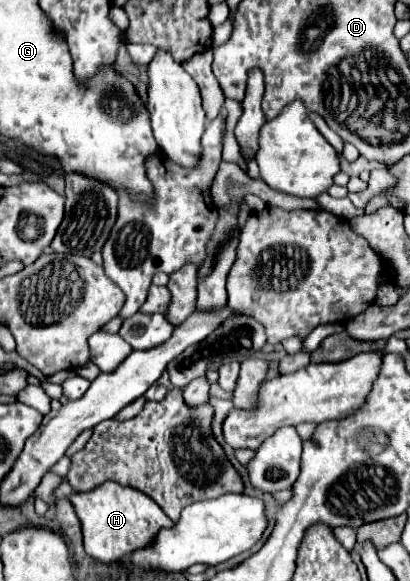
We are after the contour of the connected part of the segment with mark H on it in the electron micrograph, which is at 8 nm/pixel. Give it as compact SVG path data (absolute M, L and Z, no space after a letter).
M103 482L95 490L75 492L69 496L69 500L75 506L75 514L81 522L85 552L103 564L115 562L117 558L151 544L159 528L173 526L173 520L167 518L155 500L141 490L121 486L117 482Z

